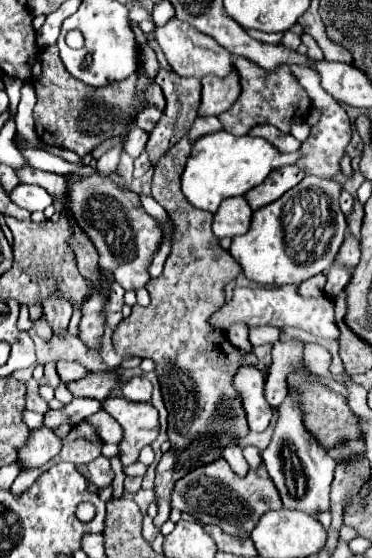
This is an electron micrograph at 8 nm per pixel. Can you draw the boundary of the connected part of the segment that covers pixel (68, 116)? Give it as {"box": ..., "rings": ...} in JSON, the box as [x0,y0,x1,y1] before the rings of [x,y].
{"box":[32,45,138,157],"rings":[[[50,45],[40,53],[32,73],[32,85],[38,97],[34,107],[34,127],[42,143],[64,147],[84,157],[104,139],[120,135],[126,115],[130,115],[130,103],[138,79],[136,73],[124,81],[112,83],[110,87],[86,87],[86,83],[70,77],[66,67],[62,67],[56,45]]]}

